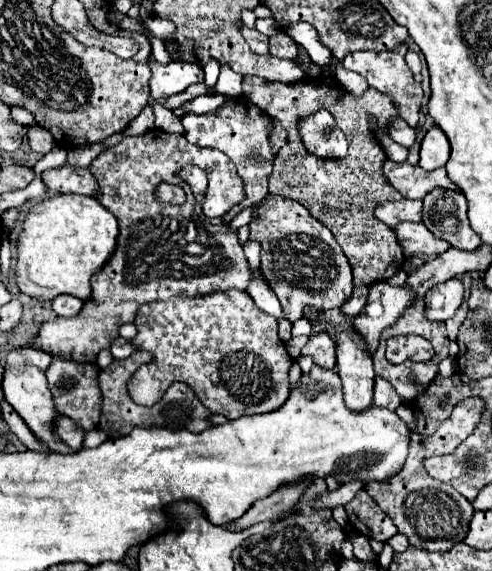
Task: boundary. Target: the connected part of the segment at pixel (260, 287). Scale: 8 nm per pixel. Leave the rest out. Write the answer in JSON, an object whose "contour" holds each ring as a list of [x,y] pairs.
{"contour":[[[256,279],[254,283],[250,283],[250,287],[248,287],[246,291],[248,291],[248,295],[254,299],[254,303],[260,305],[260,309],[266,309],[266,311],[268,311],[272,317],[276,317],[276,319],[284,317],[278,297],[276,297],[262,281]]]}

